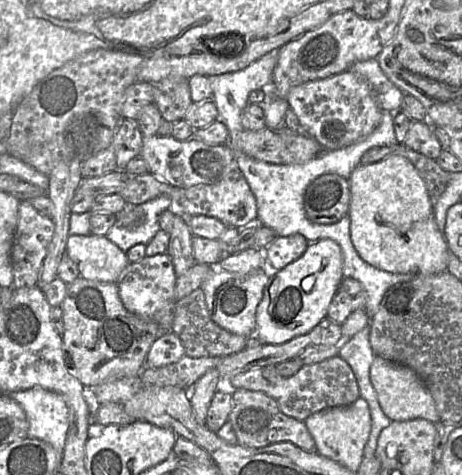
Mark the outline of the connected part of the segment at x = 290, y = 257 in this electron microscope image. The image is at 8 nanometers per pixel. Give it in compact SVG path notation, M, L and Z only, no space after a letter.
M301 234L277 236L265 249L267 268L281 270L299 259L310 242Z

